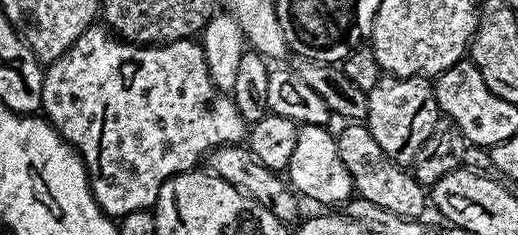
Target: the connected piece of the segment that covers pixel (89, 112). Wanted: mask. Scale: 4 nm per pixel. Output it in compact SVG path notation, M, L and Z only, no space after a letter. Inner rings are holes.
M99 22L83 31L77 38L77 42L73 42L73 46L69 46L69 50L65 50L65 54L61 54L61 58L52 60L46 65L43 74L41 102L43 103L41 112L47 123L58 132L62 140L67 141L78 152L79 157L83 160L83 165L87 167L87 180L91 183L91 193L97 206L101 206L103 213L112 218L122 218L125 214L133 214L137 210L154 209L159 191L165 181L178 176L181 172L192 171L198 165L195 163L198 160L200 163L207 153L212 152L215 148L222 148L224 144L242 145L249 131L249 125L246 120L241 118L235 101L231 99L230 95L216 89L214 82L210 80L209 66L206 65L203 47L199 42L189 39L144 46L116 38Z

